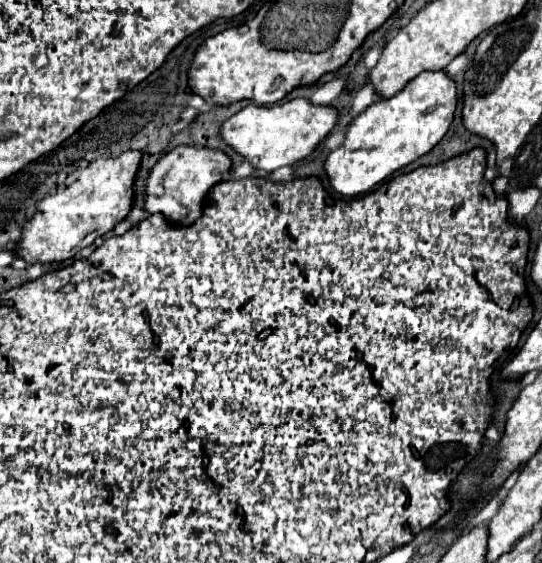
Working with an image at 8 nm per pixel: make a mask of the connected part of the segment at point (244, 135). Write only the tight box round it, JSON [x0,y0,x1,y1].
[221,98,339,172]

